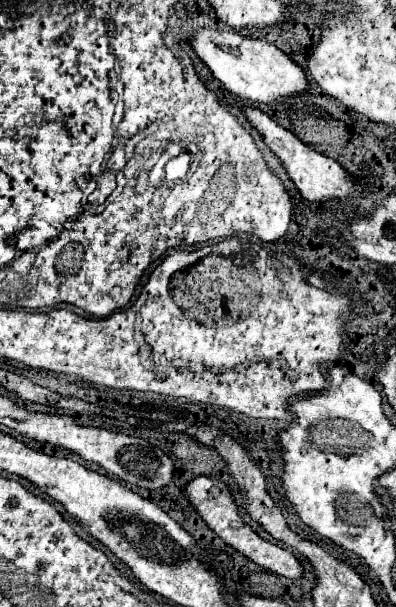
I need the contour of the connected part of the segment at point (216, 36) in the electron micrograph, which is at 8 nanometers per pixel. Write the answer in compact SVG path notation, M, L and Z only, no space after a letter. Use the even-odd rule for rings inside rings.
M198 30L192 38L192 46L196 54L202 58L202 62L212 70L212 74L234 94L274 104L274 102L286 102L288 98L296 94L304 94L310 88L310 82L306 78L306 72L302 66L298 66L288 54L278 50L274 44L262 38L242 38L234 30L218 32L218 30Z

